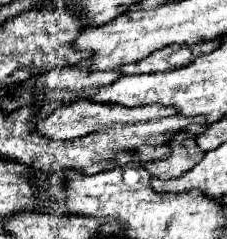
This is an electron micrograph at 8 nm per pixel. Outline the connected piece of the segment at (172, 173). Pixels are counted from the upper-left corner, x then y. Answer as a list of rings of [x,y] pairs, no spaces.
[[[175,137],[175,141],[169,141],[169,157],[163,157],[161,161],[147,161],[143,167],[157,179],[175,179],[203,157],[203,153],[187,153],[191,147],[193,137]]]

